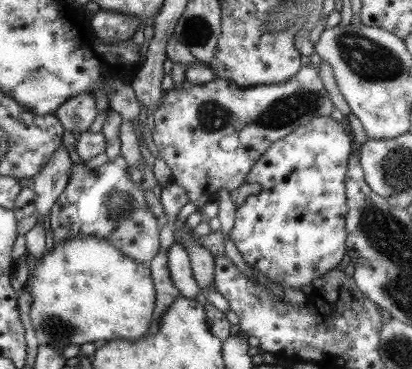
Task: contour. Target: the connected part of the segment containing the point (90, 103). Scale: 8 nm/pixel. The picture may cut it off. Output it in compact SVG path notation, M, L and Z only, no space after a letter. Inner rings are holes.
M79 94L66 100L53 115L67 132L78 136L88 130L96 114L93 95Z

